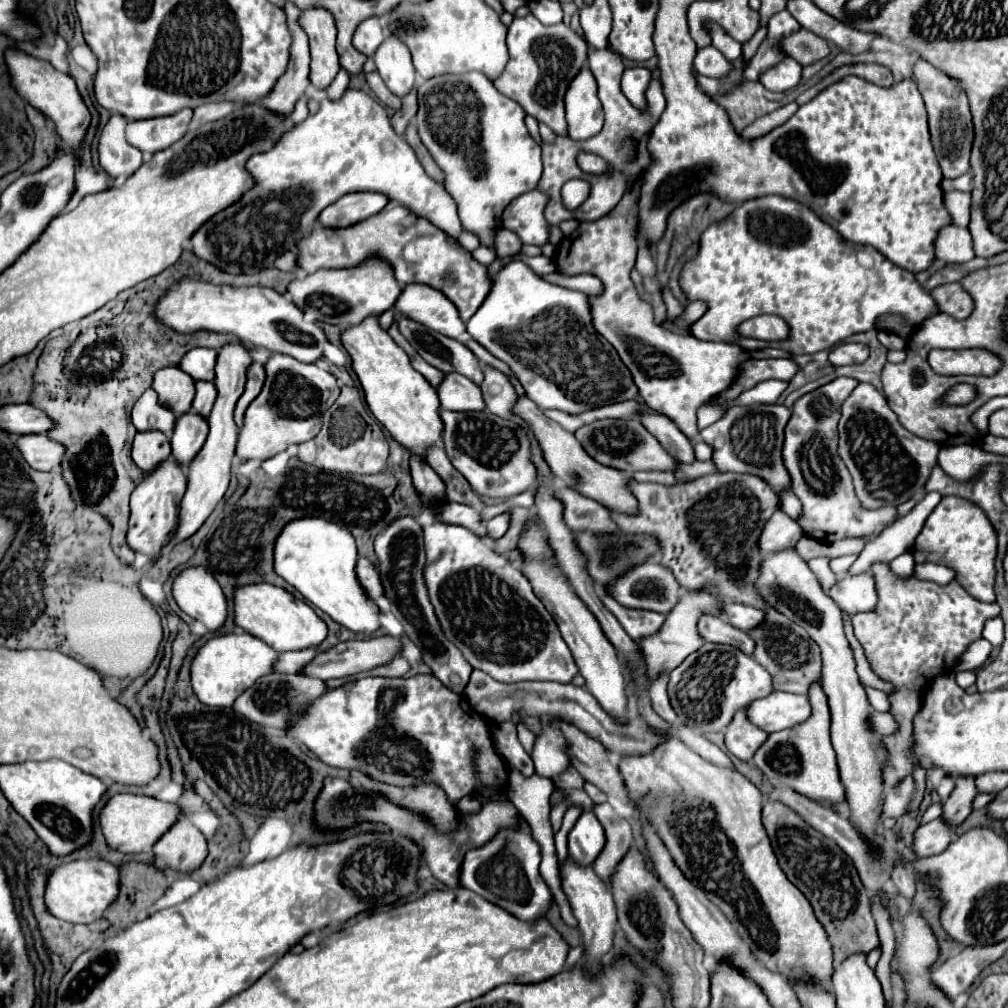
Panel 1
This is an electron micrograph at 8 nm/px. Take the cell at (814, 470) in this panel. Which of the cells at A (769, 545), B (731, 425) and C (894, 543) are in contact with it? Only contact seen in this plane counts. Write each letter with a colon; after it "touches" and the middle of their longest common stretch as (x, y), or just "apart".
A: touches (800, 527)
B: touches (782, 450)
C: touches (883, 529)

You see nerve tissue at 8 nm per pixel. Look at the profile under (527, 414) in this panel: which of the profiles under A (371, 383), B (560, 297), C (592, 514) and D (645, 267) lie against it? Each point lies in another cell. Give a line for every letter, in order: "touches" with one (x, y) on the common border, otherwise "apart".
A: apart
B: touches (534, 402)
C: touches (586, 496)
D: apart

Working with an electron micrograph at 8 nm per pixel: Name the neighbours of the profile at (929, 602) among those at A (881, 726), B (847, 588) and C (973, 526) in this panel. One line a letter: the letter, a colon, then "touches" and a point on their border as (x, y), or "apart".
A: touches (896, 725)
B: touches (876, 595)
C: touches (971, 595)

